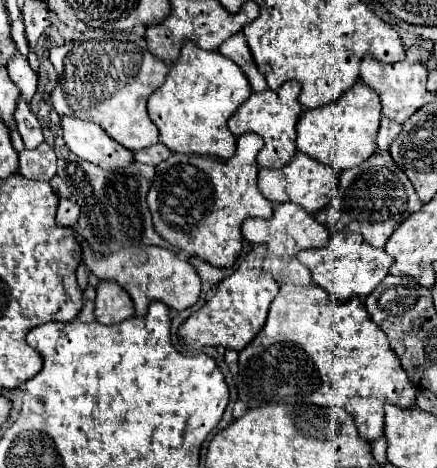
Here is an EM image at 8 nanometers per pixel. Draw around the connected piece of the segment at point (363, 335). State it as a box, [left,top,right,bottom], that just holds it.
[235,283,417,443]

